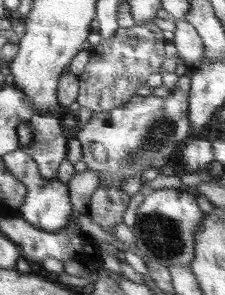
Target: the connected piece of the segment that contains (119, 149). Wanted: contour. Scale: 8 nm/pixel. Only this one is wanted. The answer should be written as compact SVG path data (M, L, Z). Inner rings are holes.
M190 74L179 77L174 89L167 97L157 97L153 95L140 96L133 95L127 104L115 107L109 111L103 111L92 115L90 120L81 125L76 138L79 139L82 148L82 161L87 165L87 169L96 170L99 175L99 186L114 186L120 188L122 182L130 176L140 176L143 170L158 169L161 170L169 160L177 153L179 145L187 138L190 131L188 121L188 98L190 95ZM91 142L99 142L105 150L108 158L105 160L95 160L89 146Z

